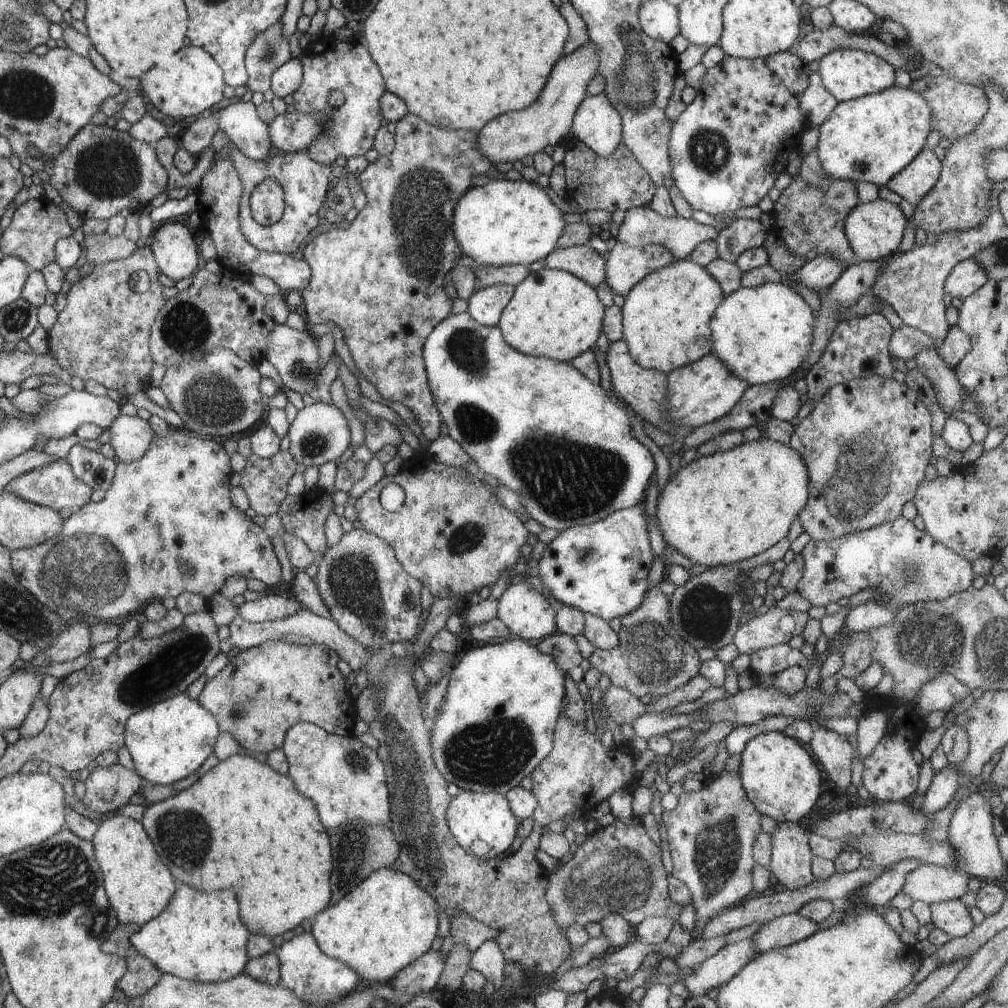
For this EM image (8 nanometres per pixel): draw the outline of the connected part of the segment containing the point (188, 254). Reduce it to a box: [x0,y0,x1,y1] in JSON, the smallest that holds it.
[148,222,200,282]

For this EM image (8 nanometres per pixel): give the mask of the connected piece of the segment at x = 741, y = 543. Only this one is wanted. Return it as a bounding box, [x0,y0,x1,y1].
[656,436,811,568]

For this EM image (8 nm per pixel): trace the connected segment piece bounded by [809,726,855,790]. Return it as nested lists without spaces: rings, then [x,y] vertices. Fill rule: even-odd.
[[[817,726],[809,745],[812,752],[816,753],[816,760],[821,761],[821,767],[827,773],[828,779],[840,787],[840,790],[846,790],[849,769],[855,755],[855,748],[846,736]]]

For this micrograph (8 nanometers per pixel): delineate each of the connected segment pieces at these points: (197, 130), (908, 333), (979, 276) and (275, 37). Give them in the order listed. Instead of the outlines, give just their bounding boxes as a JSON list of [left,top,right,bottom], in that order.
[[178,113,220,157],[890,325,934,362],[944,258,989,300],[245,24,292,92]]

